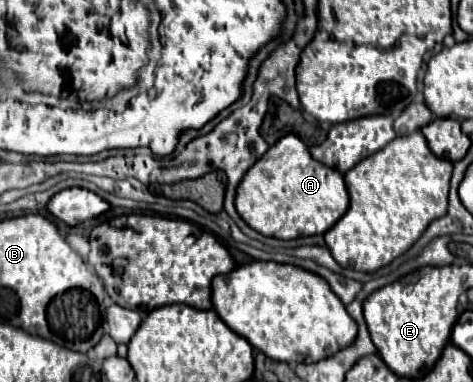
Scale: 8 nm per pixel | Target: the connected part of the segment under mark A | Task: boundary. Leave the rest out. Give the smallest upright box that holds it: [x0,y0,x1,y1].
[235,135,349,239]

